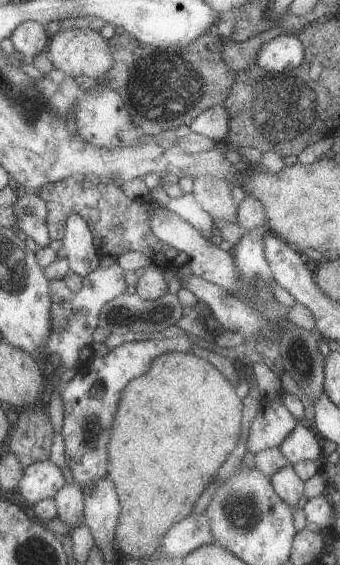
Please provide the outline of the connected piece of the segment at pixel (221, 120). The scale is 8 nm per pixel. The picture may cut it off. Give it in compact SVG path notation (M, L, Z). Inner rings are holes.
M222 103L201 111L189 124L191 132L212 138L224 144L228 133L228 114Z

